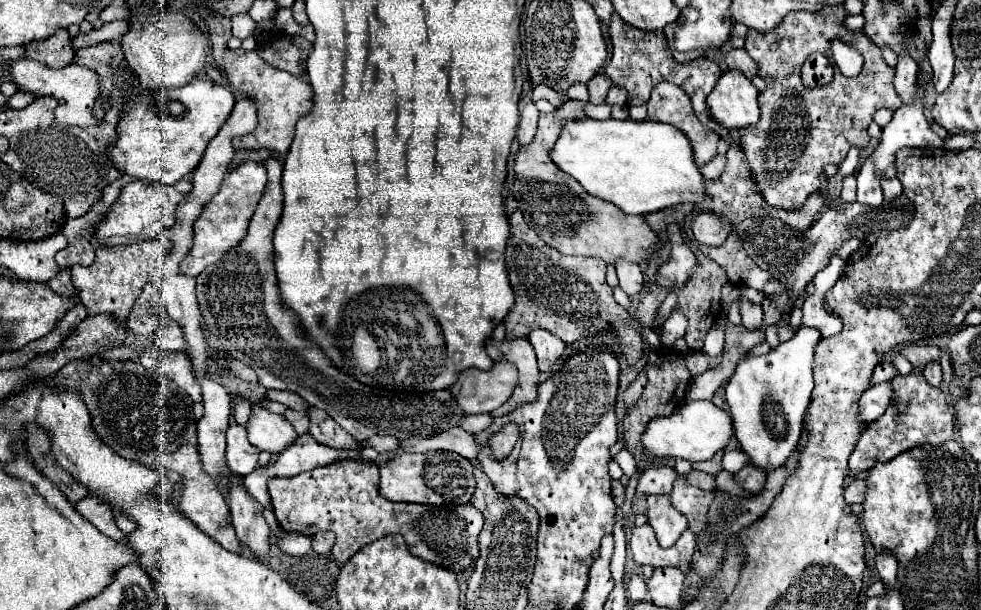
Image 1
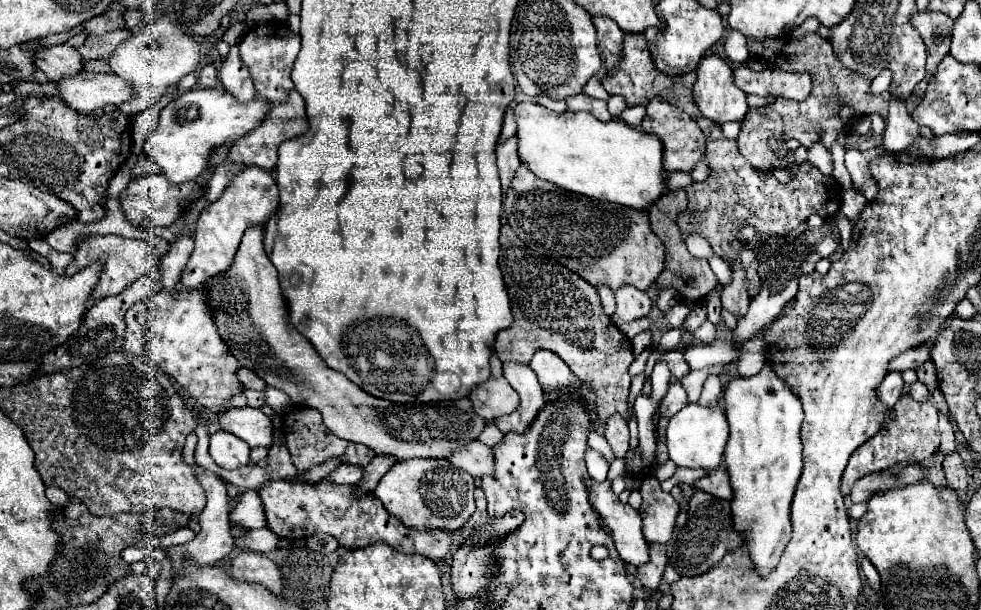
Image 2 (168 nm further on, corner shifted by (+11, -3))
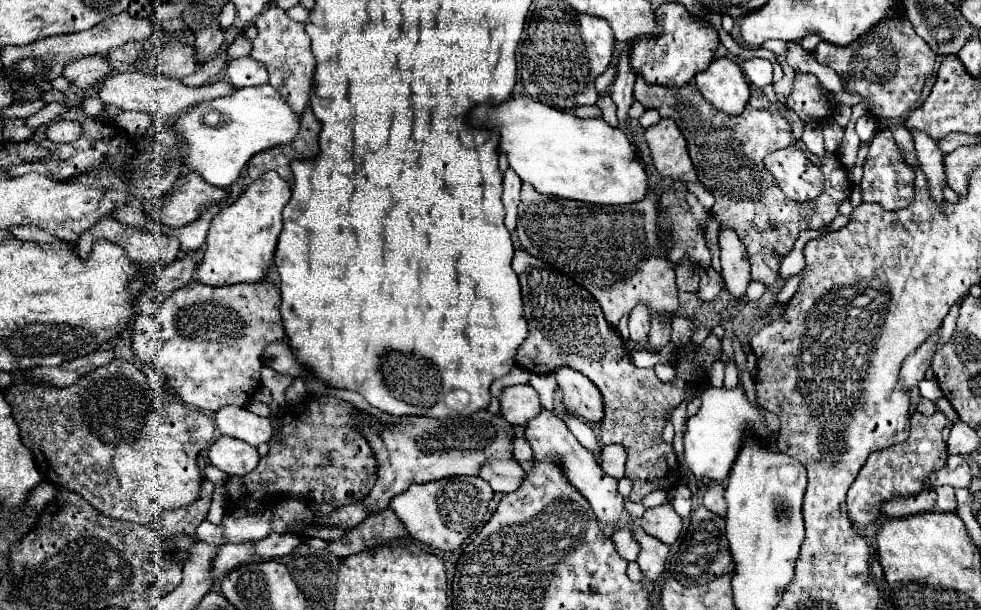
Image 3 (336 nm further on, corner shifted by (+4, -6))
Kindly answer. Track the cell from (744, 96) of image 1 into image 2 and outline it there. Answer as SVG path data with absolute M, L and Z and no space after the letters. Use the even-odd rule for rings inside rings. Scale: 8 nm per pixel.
M704 56L696 68L696 82L694 82L694 102L700 108L700 112L710 118L712 122L724 124L724 122L738 122L746 116L748 104L746 94L734 86L734 72L726 60L720 56Z

